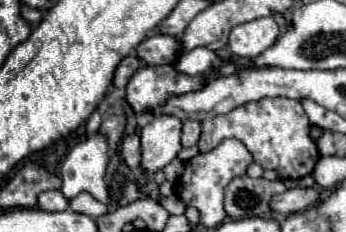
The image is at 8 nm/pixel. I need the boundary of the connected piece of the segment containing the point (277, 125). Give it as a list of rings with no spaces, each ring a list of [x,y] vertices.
[[[263,98],[259,102],[243,104],[225,116],[205,120],[199,138],[199,150],[209,152],[225,138],[241,140],[263,170],[277,170],[283,178],[303,178],[311,174],[315,162],[319,160],[317,146],[309,136],[309,120],[299,100]]]

